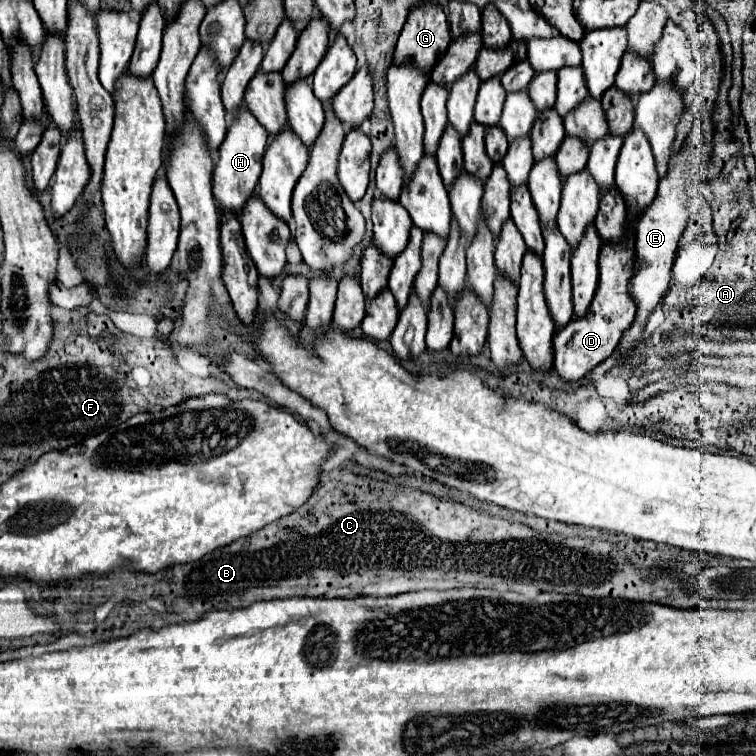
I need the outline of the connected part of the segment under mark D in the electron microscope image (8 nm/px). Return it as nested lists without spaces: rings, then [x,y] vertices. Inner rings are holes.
[[[629,240],[629,248],[625,252],[613,252],[613,248],[601,248],[599,254],[599,288],[595,292],[595,300],[589,308],[589,316],[585,320],[571,320],[569,328],[561,328],[553,338],[555,362],[553,368],[563,382],[579,382],[583,380],[595,366],[599,366],[605,358],[611,356],[621,332],[629,328],[635,316],[633,300],[629,300],[627,282],[633,274],[633,240]]]

